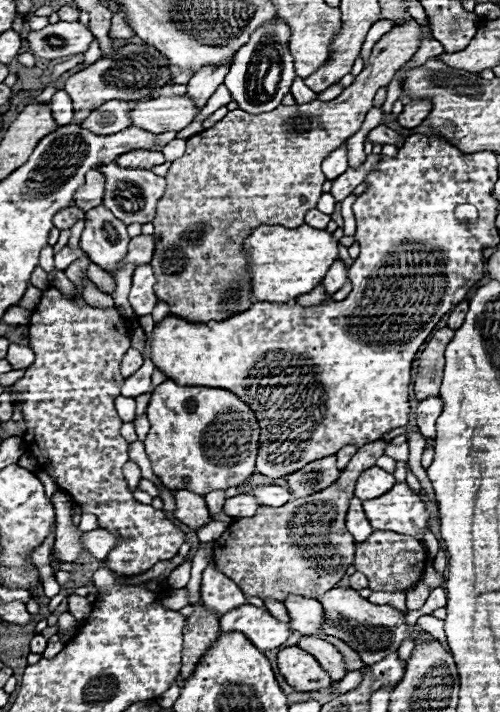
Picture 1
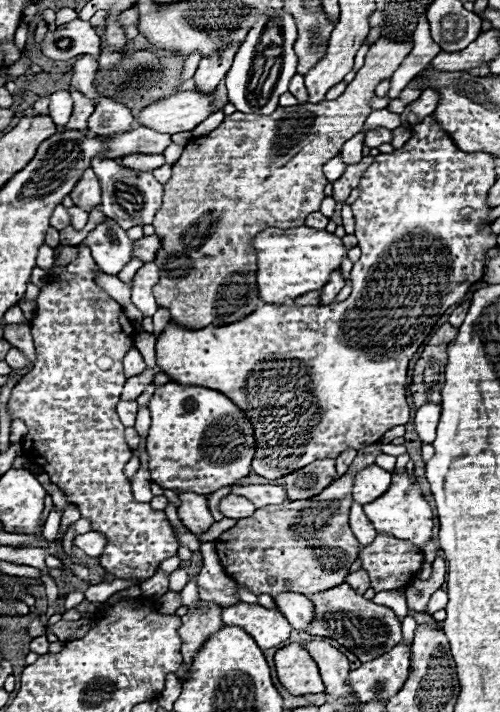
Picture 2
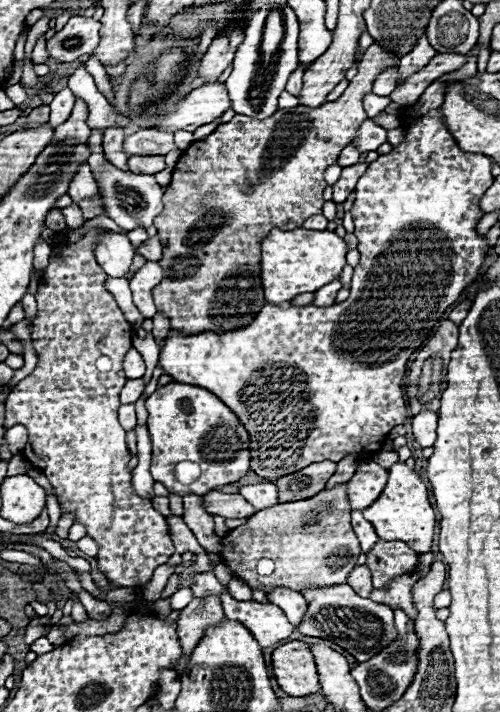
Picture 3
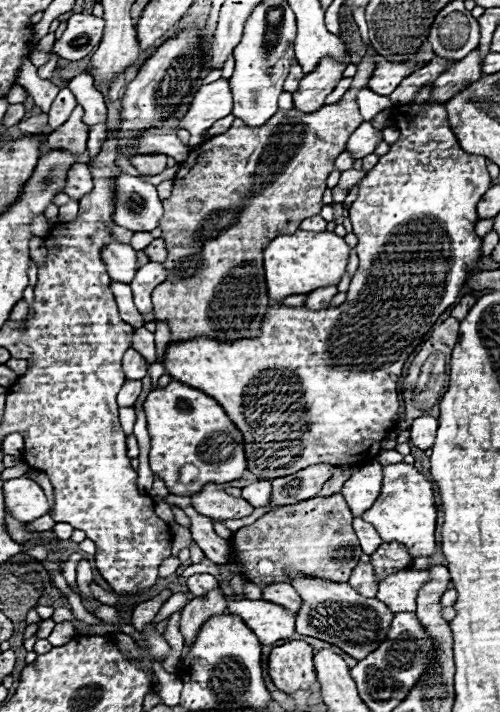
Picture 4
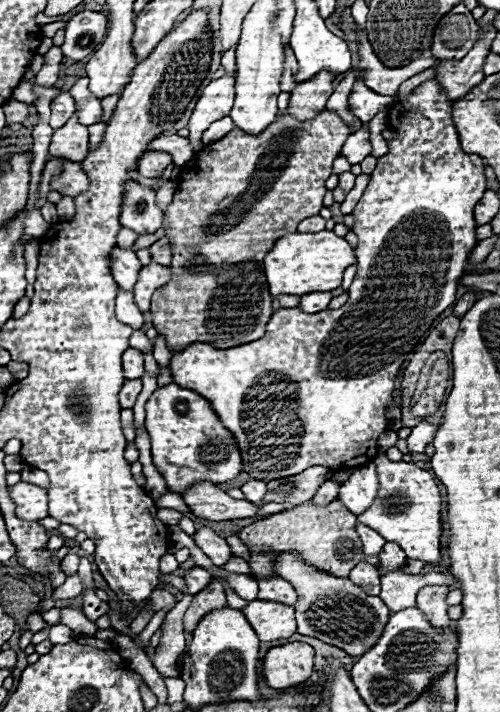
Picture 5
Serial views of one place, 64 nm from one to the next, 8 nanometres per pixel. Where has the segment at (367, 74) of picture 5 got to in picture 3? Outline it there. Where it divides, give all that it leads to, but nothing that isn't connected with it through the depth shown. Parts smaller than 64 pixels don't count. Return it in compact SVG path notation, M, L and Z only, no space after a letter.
M392 66L392 68L386 68L384 72L378 74L378 78L374 80L374 86L372 86L372 92L378 94L378 96L390 96L390 92L396 88L396 82L398 82L400 74L398 74L398 66Z

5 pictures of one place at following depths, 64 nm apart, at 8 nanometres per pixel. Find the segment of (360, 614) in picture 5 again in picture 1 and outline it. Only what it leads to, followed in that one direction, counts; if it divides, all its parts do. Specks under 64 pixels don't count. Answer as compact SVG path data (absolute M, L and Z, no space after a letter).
M336 586L330 592L318 596L316 600L322 604L324 616L326 616L320 632L346 642L352 650L356 650L360 654L364 664L376 664L378 660L382 660L390 652L396 652L408 634L406 614L398 612L396 608L392 608L388 604L386 606L372 604L352 588Z

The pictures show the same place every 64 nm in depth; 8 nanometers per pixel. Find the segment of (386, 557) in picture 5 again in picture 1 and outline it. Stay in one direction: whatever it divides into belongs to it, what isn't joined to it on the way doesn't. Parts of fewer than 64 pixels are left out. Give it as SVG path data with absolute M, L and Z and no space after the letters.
M374 532L364 544L356 544L354 566L358 572L364 572L370 580L370 590L382 592L406 592L422 576L424 566L428 564L428 554L422 542L412 536L396 536L396 532Z

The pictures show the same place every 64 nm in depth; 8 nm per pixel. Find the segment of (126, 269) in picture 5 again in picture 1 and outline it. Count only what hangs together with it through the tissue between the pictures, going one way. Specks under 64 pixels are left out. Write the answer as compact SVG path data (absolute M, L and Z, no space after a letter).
M92 208L86 212L86 228L80 238L80 248L94 264L112 272L126 258L128 234L122 220L114 218L106 208Z

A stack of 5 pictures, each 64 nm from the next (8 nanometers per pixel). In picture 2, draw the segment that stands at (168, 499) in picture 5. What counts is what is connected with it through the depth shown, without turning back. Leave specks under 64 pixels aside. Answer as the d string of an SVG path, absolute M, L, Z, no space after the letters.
M184 492L180 494L180 500L182 504L178 508L178 516L182 518L182 524L196 536L204 534L214 524L214 518L208 508L208 498L194 492Z

